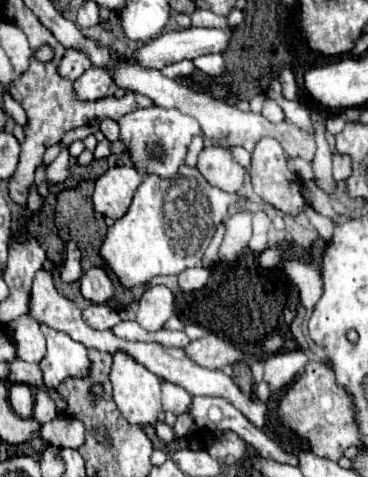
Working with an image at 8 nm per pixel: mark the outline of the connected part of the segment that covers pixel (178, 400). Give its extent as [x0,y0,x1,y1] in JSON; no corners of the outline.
[161,381,191,415]

